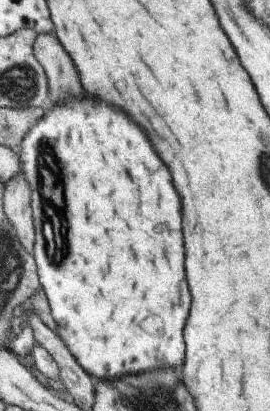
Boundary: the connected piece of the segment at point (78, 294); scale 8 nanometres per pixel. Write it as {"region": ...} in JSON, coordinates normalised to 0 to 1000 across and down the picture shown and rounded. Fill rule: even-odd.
{"region":[[[337,231],[293,243],[259,238],[211,253],[174,251],[170,277],[133,297],[85,336],[70,358],[78,416],[96,426],[119,460],[115,499],[126,528],[130,582],[119,611],[141,676],[178,727],[189,766],[207,786],[207,810],[293,888],[359,925],[433,925],[456,915],[504,915],[604,893],[663,893],[685,873],[678,839],[678,791],[700,771],[707,718],[685,679],[685,616],[678,616],[678,567],[670,567],[670,484],[641,455],[633,426],[604,392],[567,367],[544,328],[441,265],[352,246]]]}

